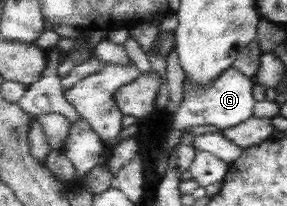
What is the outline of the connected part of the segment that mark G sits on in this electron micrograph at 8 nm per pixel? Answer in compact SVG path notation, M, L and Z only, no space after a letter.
M232 67L221 73L221 77L216 82L209 83L207 87L194 87L192 83L183 83L183 101L174 113L166 142L159 144L162 154L158 155L158 160L155 161L158 163L165 150L170 152L177 146L188 128L213 125L219 128L219 131L225 131L253 118L253 108L257 103L257 100L253 99L253 87L253 81L249 77Z

